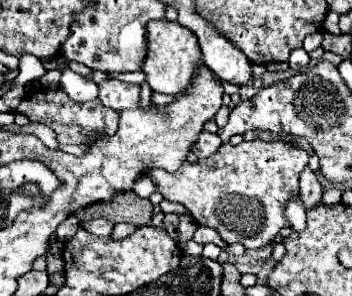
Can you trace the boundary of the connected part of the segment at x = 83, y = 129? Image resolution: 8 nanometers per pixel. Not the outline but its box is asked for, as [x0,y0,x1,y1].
[18,89,118,145]

